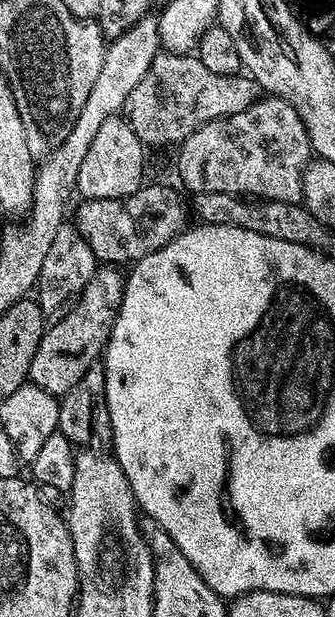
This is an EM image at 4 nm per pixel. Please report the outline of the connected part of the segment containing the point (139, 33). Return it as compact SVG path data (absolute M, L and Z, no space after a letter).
M146 18L131 28L129 32L115 37L105 47L102 70L98 70L98 78L90 90L90 98L86 98L86 106L75 122L76 136L91 136L98 132L98 126L107 116L119 113L128 103L128 96L142 82L142 78L150 70L154 58L158 55L159 33L155 19Z

